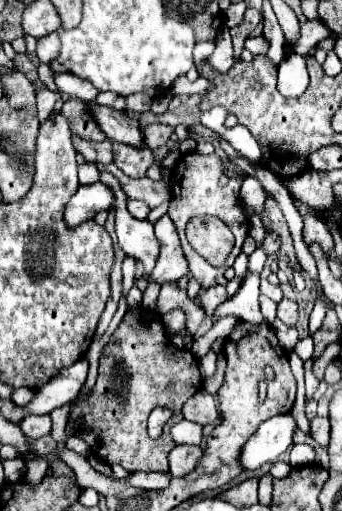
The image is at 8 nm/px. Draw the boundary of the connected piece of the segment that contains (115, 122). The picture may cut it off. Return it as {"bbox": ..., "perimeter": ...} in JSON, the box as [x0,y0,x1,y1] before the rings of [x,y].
{"bbox":[86,102,142,148],"perimeter":[[[86,102],[86,106],[90,116],[98,124],[98,128],[106,134],[108,140],[142,148],[142,132],[136,118],[130,118],[122,110],[100,106],[96,102]]]}

